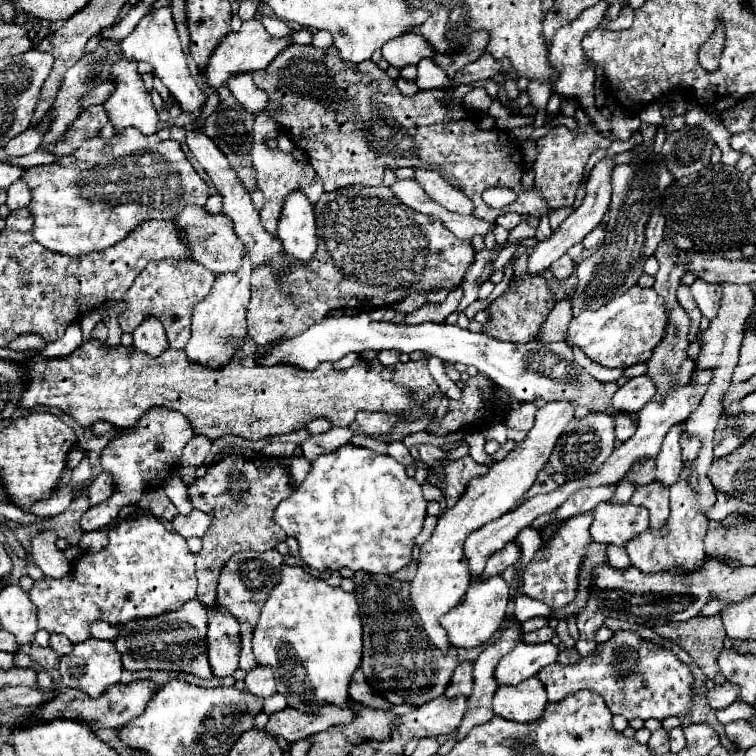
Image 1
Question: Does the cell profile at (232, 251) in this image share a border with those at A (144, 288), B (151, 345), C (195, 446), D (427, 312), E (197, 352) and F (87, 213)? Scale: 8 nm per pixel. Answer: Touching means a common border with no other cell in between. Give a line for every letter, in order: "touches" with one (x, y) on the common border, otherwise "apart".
A: touches (203, 266)
B: apart
C: apart
D: apart
E: touches (235, 271)
F: touches (186, 207)

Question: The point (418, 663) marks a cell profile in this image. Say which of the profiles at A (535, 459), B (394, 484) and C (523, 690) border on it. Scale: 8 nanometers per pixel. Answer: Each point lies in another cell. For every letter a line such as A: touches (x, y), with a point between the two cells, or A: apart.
A: touches (423, 627)
B: touches (372, 573)
C: apart

